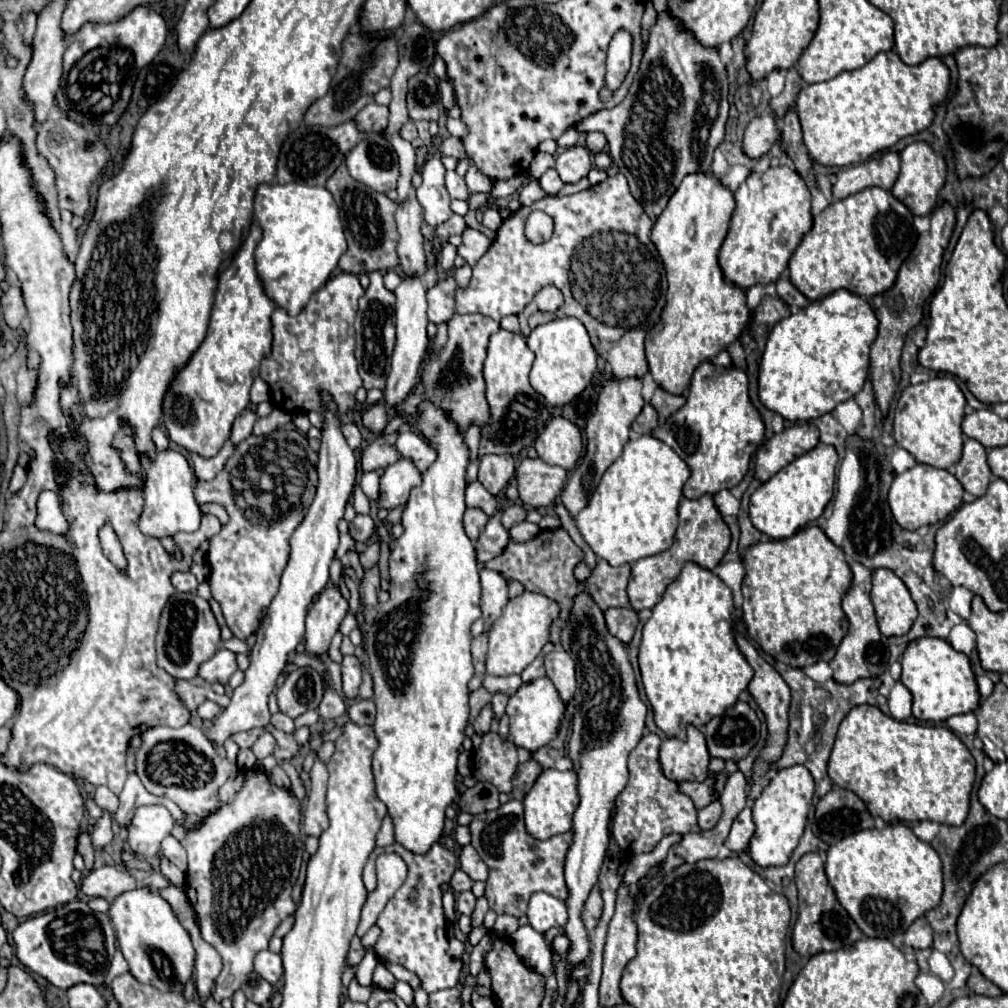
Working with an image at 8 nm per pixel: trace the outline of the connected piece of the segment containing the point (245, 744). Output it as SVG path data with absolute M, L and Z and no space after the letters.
M253 728L253 730L249 730L249 732L237 732L237 734L233 734L231 738L239 744L239 748L251 748L253 742L259 738L261 732L263 732L261 728Z

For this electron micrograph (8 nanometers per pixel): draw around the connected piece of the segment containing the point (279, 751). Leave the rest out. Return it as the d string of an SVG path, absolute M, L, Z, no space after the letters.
M267 726L269 732L273 732L275 740L277 740L277 746L275 746L275 758L277 760L289 760L293 758L297 752L299 752L299 744L295 742L295 738L291 734L285 734L281 730L275 730L273 726Z

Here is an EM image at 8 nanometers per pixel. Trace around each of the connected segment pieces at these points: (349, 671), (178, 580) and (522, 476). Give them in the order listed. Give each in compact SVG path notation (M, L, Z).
M343 656L341 672L343 672L343 694L345 698L355 700L359 696L361 686L361 666L357 656Z
M177 572L171 578L177 592L195 592L197 590L197 578L191 572Z
M525 458L517 468L519 498L523 504L539 508L549 506L563 490L567 482L567 470L545 464L543 460Z

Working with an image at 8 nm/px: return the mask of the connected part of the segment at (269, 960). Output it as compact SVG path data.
M263 950L255 956L255 972L259 976L263 976L267 982L277 984L283 976L283 964L281 964L281 956L269 950Z

